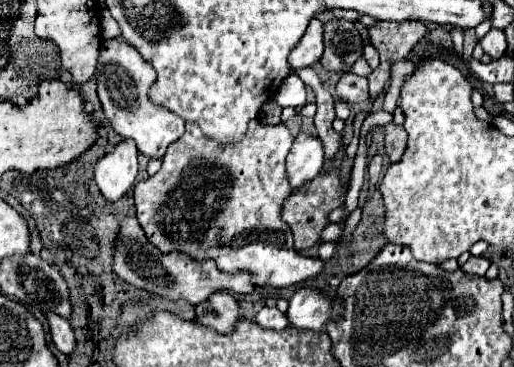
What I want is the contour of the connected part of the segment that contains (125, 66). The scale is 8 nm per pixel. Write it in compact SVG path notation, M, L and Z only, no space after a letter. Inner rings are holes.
M105 39L95 73L99 99L105 117L111 121L115 133L119 133L123 139L133 139L139 153L147 155L149 159L163 159L167 147L185 133L185 123L177 115L171 115L171 111L165 111L163 107L155 107L155 103L151 103L147 91L155 81L155 69L147 65L139 51L135 51L135 47L131 47L129 43L123 43L121 39Z

